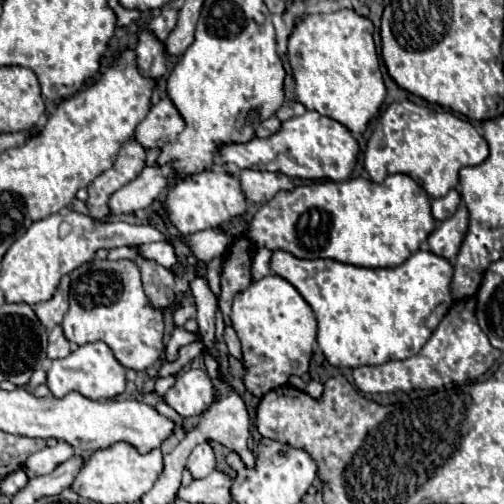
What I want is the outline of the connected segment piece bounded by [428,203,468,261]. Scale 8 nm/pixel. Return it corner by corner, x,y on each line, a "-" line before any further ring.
460,203
458,211
450,219
438,223
438,227
430,233
428,237
430,251
448,261
454,261
466,231
468,231
468,209
464,203

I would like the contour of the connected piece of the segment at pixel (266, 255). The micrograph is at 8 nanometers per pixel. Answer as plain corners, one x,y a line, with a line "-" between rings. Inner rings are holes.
258,249
252,261
252,279
258,281
262,277
266,277
270,273
270,259
272,259
272,251
270,249

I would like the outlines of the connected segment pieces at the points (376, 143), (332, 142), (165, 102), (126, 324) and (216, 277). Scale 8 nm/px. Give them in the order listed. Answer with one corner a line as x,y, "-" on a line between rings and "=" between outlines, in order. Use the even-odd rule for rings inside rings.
414,101
392,103
368,141
364,153
364,167
370,179
382,183
388,175
406,173
416,179
430,197
442,197
458,185
458,171
468,165
480,165
488,157
488,143
466,119
450,111
428,109
=
306,111
302,117
294,117
282,123
280,131
260,139
254,137
250,143
226,143
222,151
218,151
218,157
226,163
234,163
240,169
258,169
258,171
278,171
288,177
298,179
350,179
352,169
356,165
356,157
360,153
358,141
350,135
350,131
330,119
322,117
316,111
=
162,97
150,107
146,119
138,123
136,141
146,149
164,147
166,143
176,139
184,125
186,123
174,103
168,97
=
92,259
70,273
70,309
62,329
74,345
104,341
114,357
128,369
144,371
154,365
164,351
164,311
156,309
144,293
138,265
130,259
=
216,257
216,259
212,259
207,264
207,279
210,285
210,289
214,293
216,299
218,299
220,294
220,275
222,271
222,259
220,257

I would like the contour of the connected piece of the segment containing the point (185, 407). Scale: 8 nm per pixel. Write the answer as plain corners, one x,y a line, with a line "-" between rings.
188,369
178,373
178,381
164,395
164,401
182,417
200,415
214,401
214,385
206,371

